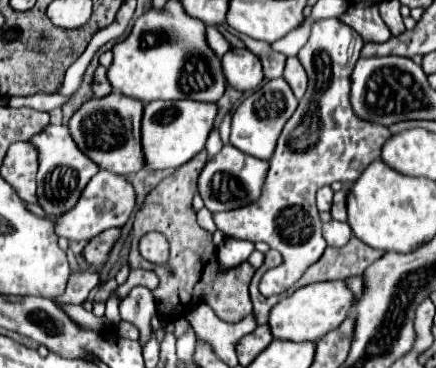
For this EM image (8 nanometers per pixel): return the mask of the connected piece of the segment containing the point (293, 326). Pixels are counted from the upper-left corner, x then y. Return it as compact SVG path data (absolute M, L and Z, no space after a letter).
M325 281L325 283L311 283L307 287L301 287L291 297L283 299L271 309L269 325L273 331L273 337L277 339L289 339L289 341L317 341L325 333L339 327L347 315L351 313L355 305L353 293L347 289L345 281Z

